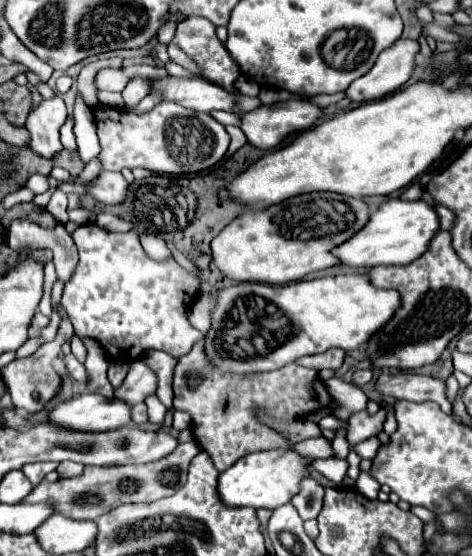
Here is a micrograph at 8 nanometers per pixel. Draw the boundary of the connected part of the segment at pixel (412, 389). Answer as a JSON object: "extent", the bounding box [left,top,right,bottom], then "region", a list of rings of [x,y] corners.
{"extent":[377,373,451,413],"region":[[[399,373],[391,375],[385,381],[377,381],[377,391],[387,397],[405,399],[413,403],[423,401],[435,401],[445,413],[451,413],[451,403],[445,397],[445,383],[427,375],[411,375],[411,373]]]}

